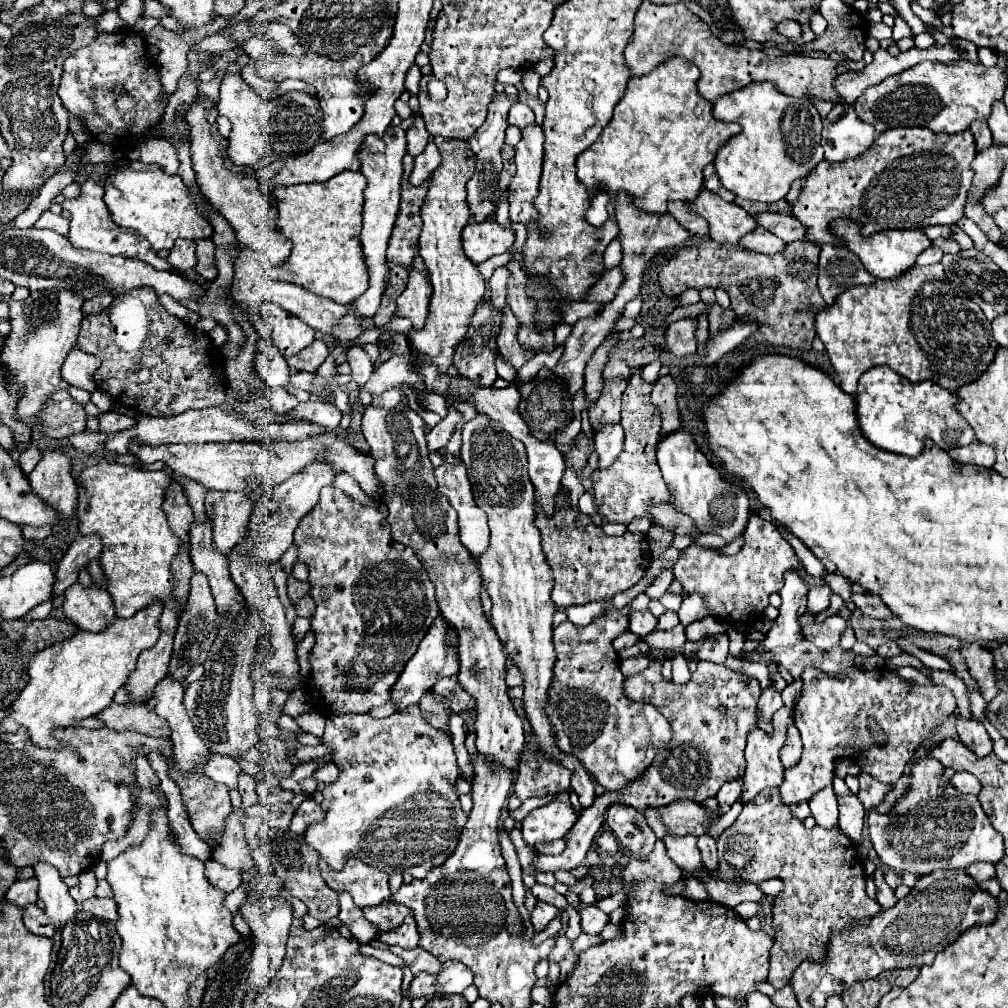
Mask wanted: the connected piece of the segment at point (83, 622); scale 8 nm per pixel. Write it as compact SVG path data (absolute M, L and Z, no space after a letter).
M74 583L66 589L64 595L66 599L62 609L66 617L84 631L100 633L116 619L116 611L108 591L102 591L94 585L82 587L80 583Z

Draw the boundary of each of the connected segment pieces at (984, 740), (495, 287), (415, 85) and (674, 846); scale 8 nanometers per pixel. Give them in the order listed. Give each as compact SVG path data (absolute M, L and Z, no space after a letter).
M958 717L956 721L956 729L958 729L958 737L960 741L972 749L976 755L980 757L986 757L992 753L992 739L988 735L988 731L984 729L984 725L976 719L962 719Z
M496 267L492 279L490 279L490 297L488 301L496 309L504 309L508 299L508 267Z
M412 65L408 69L408 75L406 75L406 89L412 93L412 95L418 95L420 91L420 79L422 79L422 73L420 73L420 67L418 65Z
M666 835L664 837L668 855L672 857L672 861L688 873L696 873L700 869L704 869L704 863L700 859L700 849L696 845L696 837L694 835L684 835L684 837L674 837L674 835Z

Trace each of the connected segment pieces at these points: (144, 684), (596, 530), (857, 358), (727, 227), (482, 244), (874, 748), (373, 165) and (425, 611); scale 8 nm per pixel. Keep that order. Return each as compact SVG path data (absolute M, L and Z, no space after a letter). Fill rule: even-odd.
M162 631L158 637L158 643L140 653L136 671L132 673L132 677L126 683L128 691L134 697L144 701L154 691L156 683L166 675L166 665L172 653L172 639L174 639L174 633Z
M560 487L556 493L566 497L566 505L554 505L552 517L542 513L540 501L536 499L536 527L542 533L542 547L546 549L548 563L552 567L554 587L551 597L558 609L572 605L586 605L592 601L606 601L616 593L634 587L646 573L652 561L652 553L644 533L626 531L622 537L608 537L600 533L600 527L592 523L590 515L580 513L570 503L570 491Z
M942 263L928 267L916 265L912 267L912 271L900 275L900 279L894 279L894 283L890 279L876 279L876 283L870 287L854 287L850 291L844 291L830 309L816 313L814 325L840 377L840 387L846 393L854 393L862 373L876 365L888 365L912 383L932 379L940 383L940 387L956 391L976 381L988 369L1000 347L996 339L992 339L990 321L984 319L982 309L976 303L972 303L972 299L968 299L964 291L948 283Z
M702 189L700 195L692 203L688 203L688 207L692 207L692 211L696 211L708 221L710 237L716 243L736 245L748 231L754 231L758 225L756 219L742 207L726 203L708 189Z
M468 223L462 231L462 247L466 257L478 265L494 255L506 253L514 243L514 231L492 223Z
M806 667L802 673L802 697L798 699L794 707L794 723L802 735L804 751L800 761L784 771L784 783L780 785L780 795L786 805L806 801L814 793L818 793L822 787L832 783L832 771L834 761L838 757L858 757L864 755L864 771L874 775L878 781L884 783L896 783L898 777L904 771L904 765L910 761L914 749L922 743L922 737L930 733L932 727L944 723L947 718L954 714L957 708L956 699L952 692L939 685L931 687L910 687L904 679L898 679L896 673L884 671L884 669L858 669L850 667L844 669L840 675L826 675L814 667ZM868 719L874 719L876 725L886 735L886 745L870 745L870 731L868 731Z
M388 127L388 131L384 135L366 135L364 143L360 145L356 157L360 161L360 171L364 173L364 177L368 179L368 187L364 191L366 203L364 203L364 225L362 225L362 249L364 249L364 259L370 271L370 287L368 291L356 299L352 303L354 311L350 311L342 323L338 327L334 327L334 339L336 343L348 343L352 339L356 339L362 329L358 325L358 317L356 315L366 315L372 317L378 307L380 307L380 297L384 293L384 277L388 273L386 267L386 247L388 247L388 239L396 221L396 213L398 213L398 205L400 205L400 181L402 181L402 159L406 155L406 131L402 127Z
M332 485L320 491L316 507L298 523L294 543L300 547L298 559L308 563L308 583L312 585L310 595L318 605L310 619L316 635L314 653L310 657L310 695L314 707L324 715L368 713L372 707L388 701L388 691L392 689L392 683L396 683L396 675L400 675L404 663L412 659L418 643L438 615L434 583L428 579L416 553L392 539L384 511L360 505Z

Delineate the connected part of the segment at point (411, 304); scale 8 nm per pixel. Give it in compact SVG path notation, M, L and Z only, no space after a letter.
M412 269L406 291L396 299L396 305L398 305L396 315L408 317L414 323L412 329L420 331L424 327L426 319L428 319L428 303L430 303L430 299L432 299L430 281L422 273Z

